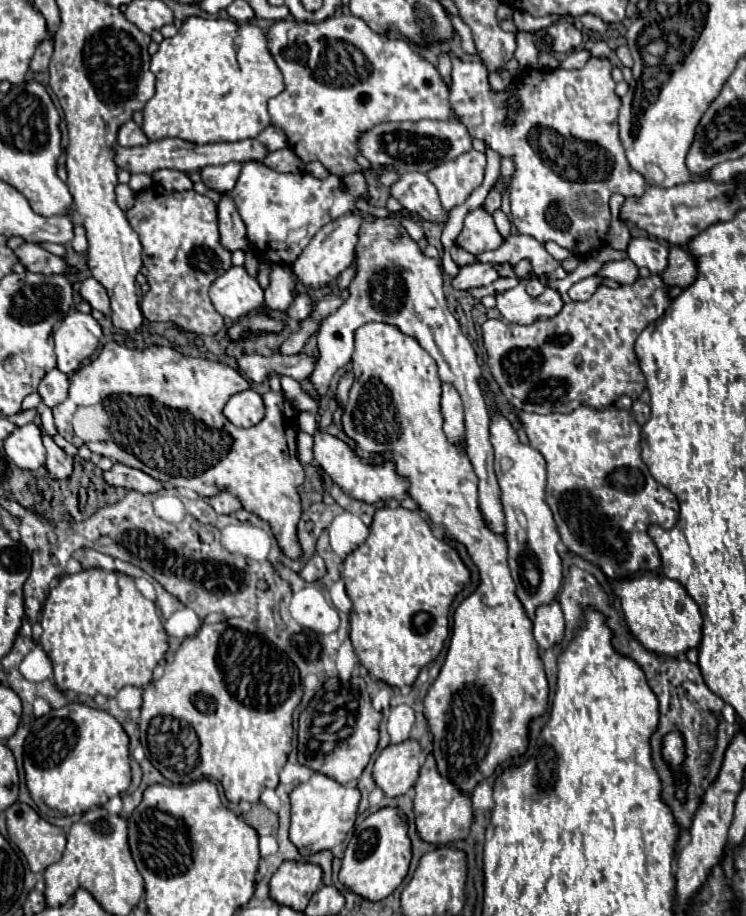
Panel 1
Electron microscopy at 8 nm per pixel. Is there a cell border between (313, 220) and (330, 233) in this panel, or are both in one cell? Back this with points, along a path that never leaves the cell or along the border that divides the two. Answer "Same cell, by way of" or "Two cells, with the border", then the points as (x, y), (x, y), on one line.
Two cells, with the border (306, 243), (325, 224), (345, 214), (359, 212)

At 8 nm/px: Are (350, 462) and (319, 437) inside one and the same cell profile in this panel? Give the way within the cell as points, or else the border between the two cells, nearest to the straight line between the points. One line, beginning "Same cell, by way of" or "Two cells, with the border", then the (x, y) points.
Same cell, by way of (346, 462), (323, 446)

